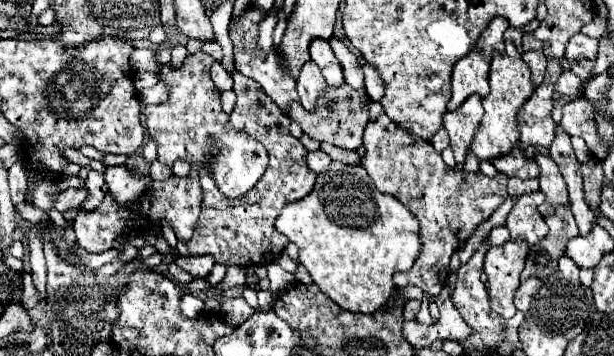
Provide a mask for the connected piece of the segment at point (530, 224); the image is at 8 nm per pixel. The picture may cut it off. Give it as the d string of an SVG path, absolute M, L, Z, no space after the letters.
M533 193L521 195L507 215L507 229L511 231L513 241L525 241L535 245L547 235L547 225L543 215L539 213L539 201Z

